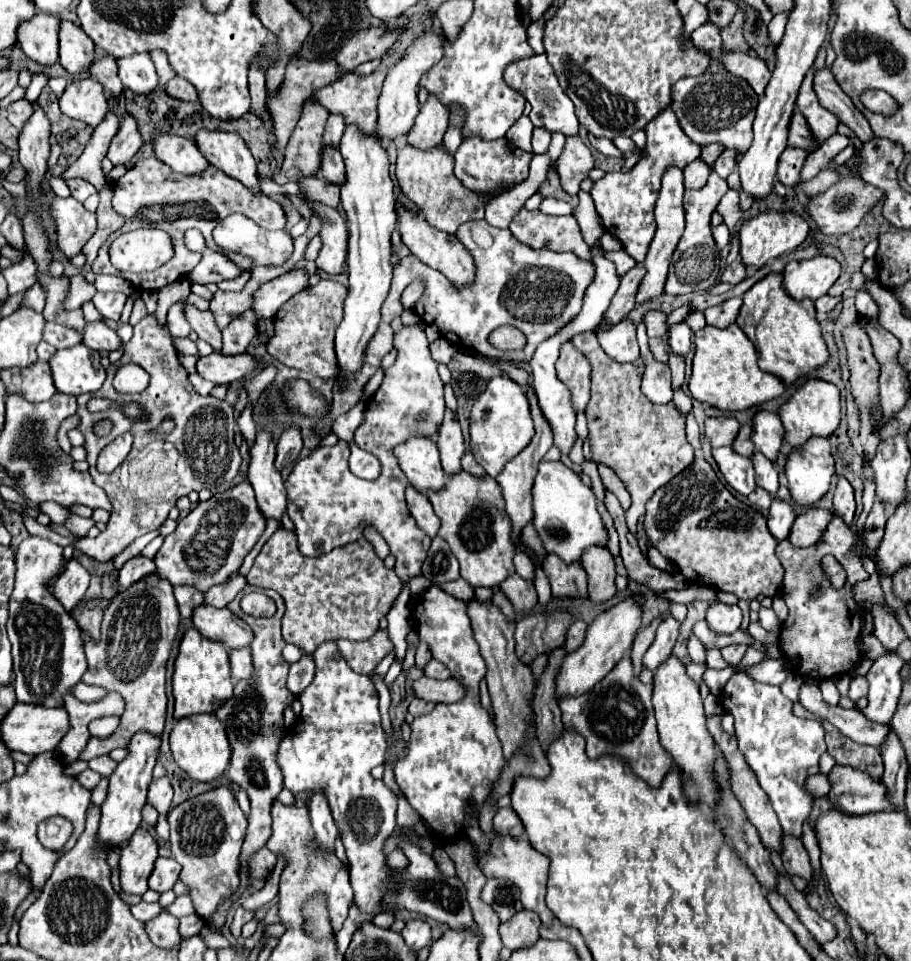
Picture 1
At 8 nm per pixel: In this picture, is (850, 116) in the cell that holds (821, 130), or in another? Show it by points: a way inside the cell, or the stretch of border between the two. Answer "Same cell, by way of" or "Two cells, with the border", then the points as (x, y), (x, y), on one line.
Two cells, with the border (826, 67), (814, 74), (812, 90), (815, 90), (819, 103), (835, 115), (840, 122)

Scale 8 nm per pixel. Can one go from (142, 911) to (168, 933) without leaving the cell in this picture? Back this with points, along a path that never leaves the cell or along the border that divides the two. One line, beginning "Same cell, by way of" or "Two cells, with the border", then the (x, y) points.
Two cells, with the border (145, 922), (150, 921), (152, 918), (155, 918), (156, 914), (161, 914), (161, 911), (164, 909)

